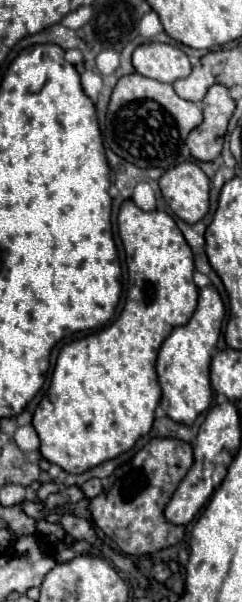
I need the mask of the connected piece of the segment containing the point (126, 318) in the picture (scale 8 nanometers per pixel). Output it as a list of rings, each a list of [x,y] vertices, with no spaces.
[[[124,200],[118,212],[118,232],[126,250],[126,266],[130,274],[126,306],[116,322],[100,332],[74,340],[60,350],[52,384],[32,418],[34,430],[38,426],[40,454],[70,474],[82,474],[122,452],[128,452],[140,436],[150,432],[154,410],[160,402],[160,384],[154,370],[158,350],[174,328],[184,326],[192,318],[198,302],[198,286],[192,280],[192,250],[172,216],[160,210],[144,212],[132,200]]]

